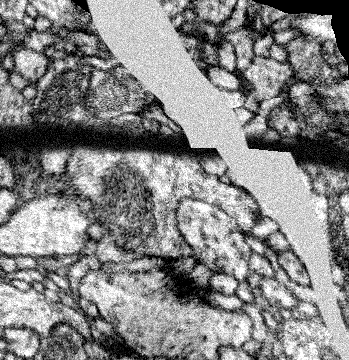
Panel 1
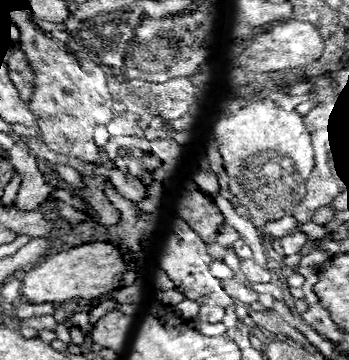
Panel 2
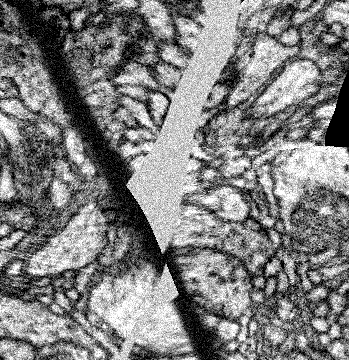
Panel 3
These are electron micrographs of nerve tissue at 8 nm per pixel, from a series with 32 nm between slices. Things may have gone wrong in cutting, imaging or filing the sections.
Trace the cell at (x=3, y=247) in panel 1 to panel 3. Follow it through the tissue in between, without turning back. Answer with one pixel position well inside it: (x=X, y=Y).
(x=81, y=240)

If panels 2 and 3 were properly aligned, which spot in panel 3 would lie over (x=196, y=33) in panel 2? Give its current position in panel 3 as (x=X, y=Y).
(x=111, y=35)

